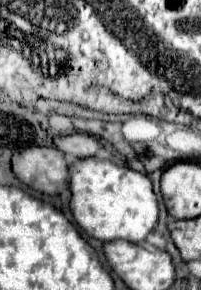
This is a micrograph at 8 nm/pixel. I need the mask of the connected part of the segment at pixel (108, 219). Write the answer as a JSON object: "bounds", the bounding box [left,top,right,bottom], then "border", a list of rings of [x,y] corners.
{"bounds":[70,158,160,242],"border":[[[84,158],[70,166],[70,210],[78,226],[96,240],[128,240],[144,242],[146,236],[156,228],[160,208],[154,198],[152,182],[146,174],[140,174],[128,166],[116,166],[108,158]]]}

